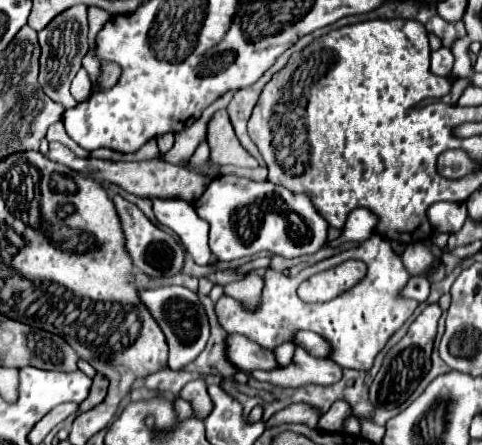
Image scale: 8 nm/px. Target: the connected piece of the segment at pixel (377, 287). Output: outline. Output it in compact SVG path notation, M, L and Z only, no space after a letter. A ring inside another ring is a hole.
M375 234L369 240L365 240L361 246L345 250L333 258L321 260L301 270L293 278L275 270L267 270L265 288L261 292L259 306L255 310L247 310L239 300L231 296L221 296L219 302L215 304L215 310L217 310L221 326L229 334L243 334L265 348L275 348L275 344L281 344L281 340L289 340L295 330L311 330L323 336L331 344L331 360L339 366L369 371L369 368L373 366L375 356L383 350L391 334L399 330L403 322L417 308L415 300L405 300L399 296L399 290L407 280L409 280L409 272L405 270L399 254L393 252L391 242L385 236ZM351 258L363 260L367 264L367 276L355 288L323 304L305 304L303 300L299 300L297 296L299 282L303 282L305 278L313 274L339 266L341 262L351 260Z

